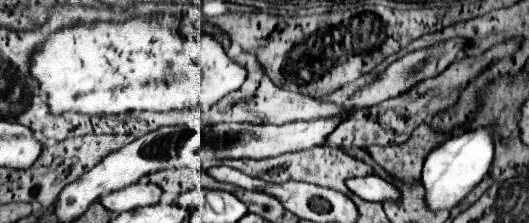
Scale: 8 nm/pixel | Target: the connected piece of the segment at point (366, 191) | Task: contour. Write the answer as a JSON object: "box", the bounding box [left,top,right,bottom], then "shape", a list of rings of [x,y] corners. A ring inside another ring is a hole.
{"box":[347,176,399,202],"shape":[[[365,176],[365,178],[351,178],[347,180],[347,188],[357,194],[363,200],[371,200],[371,202],[385,202],[385,200],[393,200],[399,202],[399,192],[385,180],[381,180],[379,176]]]}

